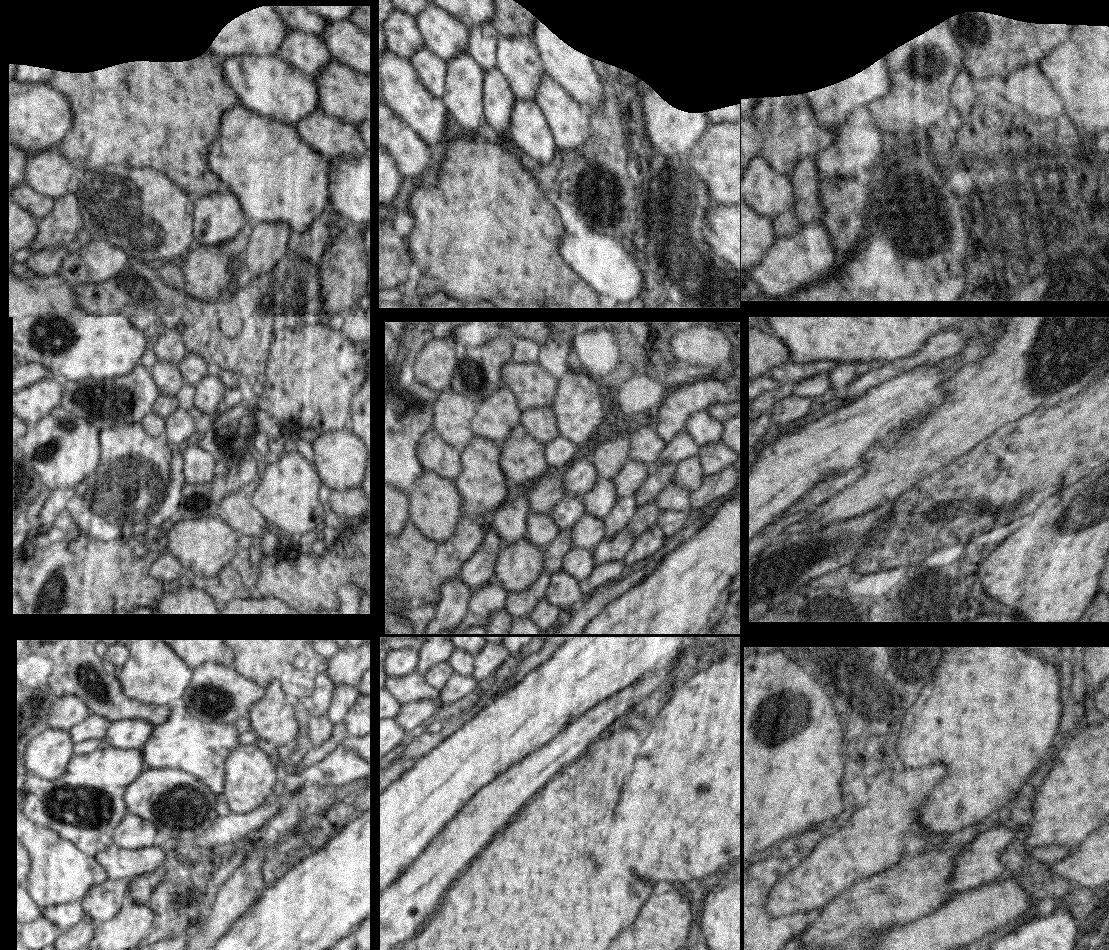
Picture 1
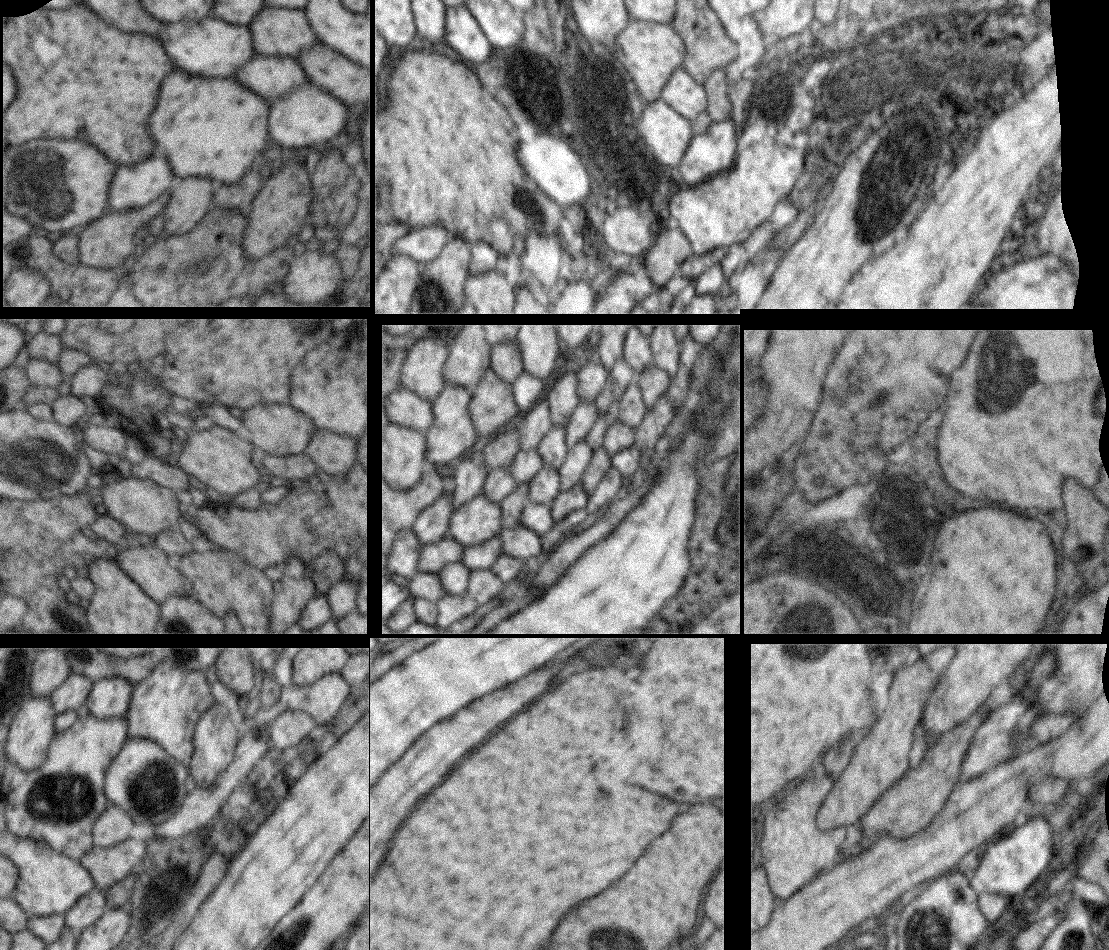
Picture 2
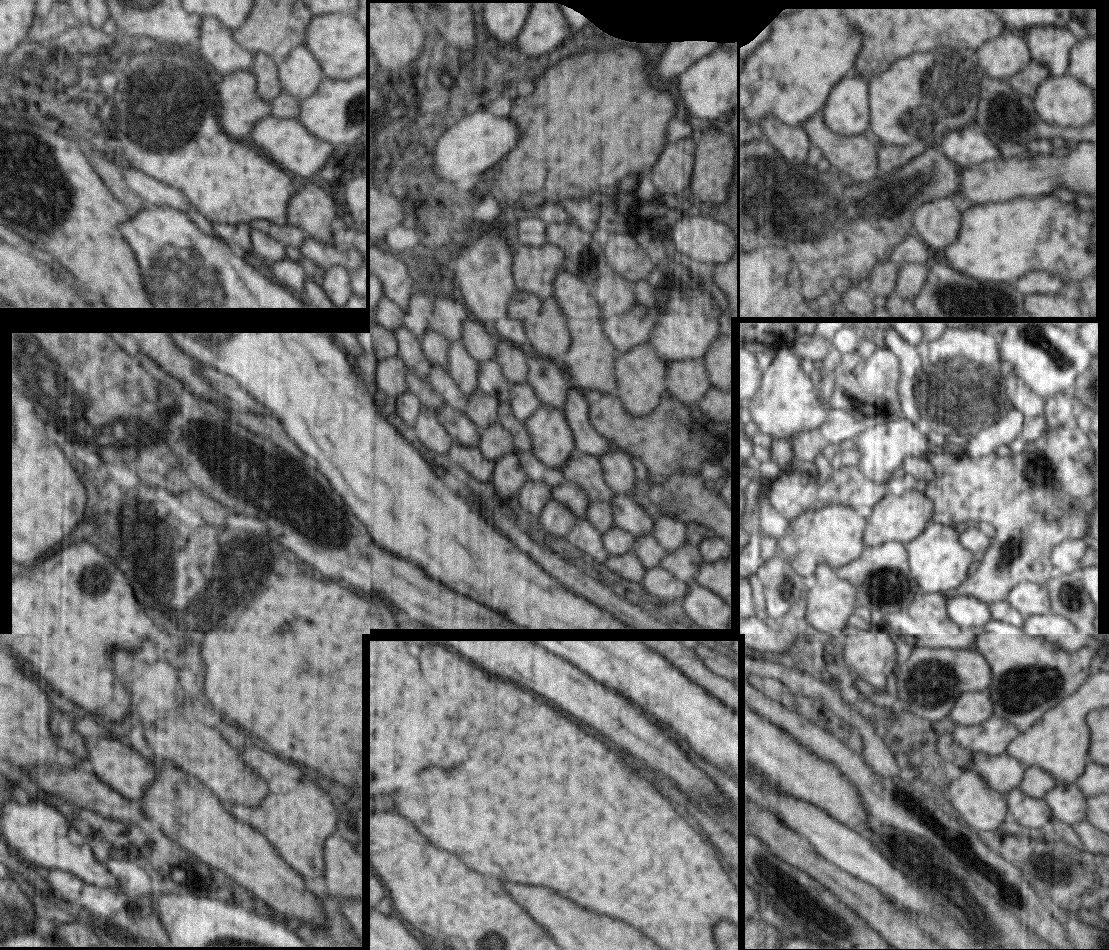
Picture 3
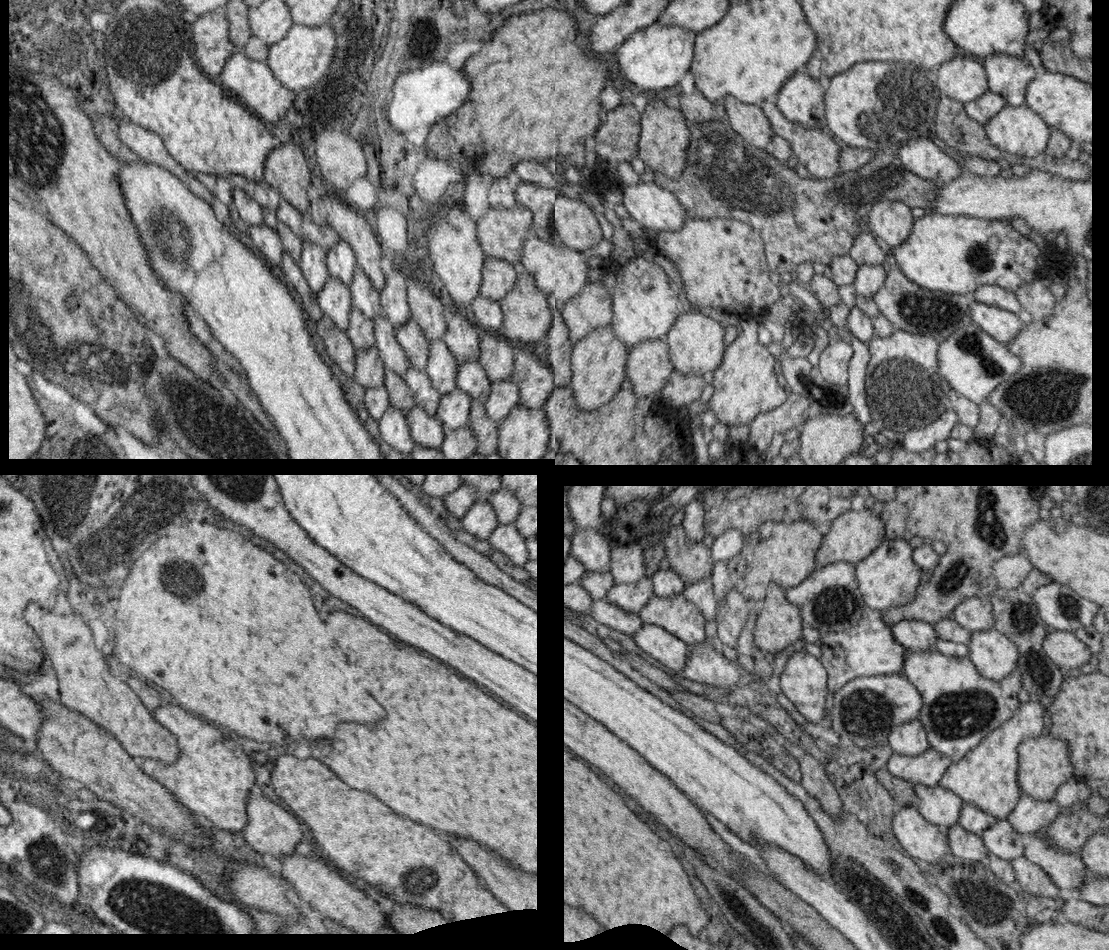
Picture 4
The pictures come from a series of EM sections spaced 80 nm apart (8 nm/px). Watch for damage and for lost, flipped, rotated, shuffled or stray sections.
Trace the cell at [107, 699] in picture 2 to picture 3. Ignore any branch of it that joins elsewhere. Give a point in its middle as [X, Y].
[965, 611]

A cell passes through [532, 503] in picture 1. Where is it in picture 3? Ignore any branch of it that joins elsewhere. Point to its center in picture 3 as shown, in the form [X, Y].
[513, 360]

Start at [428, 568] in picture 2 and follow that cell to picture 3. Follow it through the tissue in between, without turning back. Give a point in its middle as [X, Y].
[585, 470]

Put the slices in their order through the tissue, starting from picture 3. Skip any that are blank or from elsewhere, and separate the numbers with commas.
3, 4, 1, 2

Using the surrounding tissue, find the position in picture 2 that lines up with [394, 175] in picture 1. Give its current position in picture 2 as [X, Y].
[329, 99]

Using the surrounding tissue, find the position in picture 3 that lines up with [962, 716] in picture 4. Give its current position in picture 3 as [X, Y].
[1030, 691]

